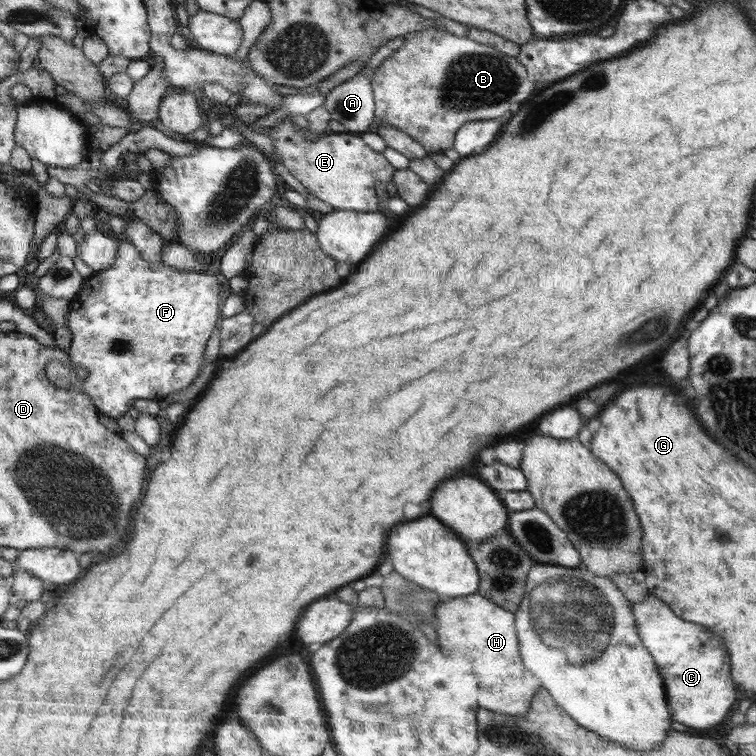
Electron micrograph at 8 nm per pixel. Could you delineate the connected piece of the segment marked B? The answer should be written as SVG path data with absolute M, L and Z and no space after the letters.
M426 28L405 37L404 44L388 59L382 60L371 79L375 99L374 128L380 122L394 126L416 139L433 156L453 148L458 129L466 123L509 117L510 106L524 102L536 90L536 84L517 58L507 56L494 46L438 28Z

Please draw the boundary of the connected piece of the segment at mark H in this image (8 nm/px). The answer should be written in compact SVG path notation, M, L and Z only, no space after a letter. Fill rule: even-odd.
M480 592L446 600L446 604L440 606L442 608L438 608L438 628L436 628L438 642L442 648L458 652L473 665L474 674L478 676L478 688L480 688L476 706L488 708L498 714L524 716L530 710L530 704L538 688L542 686L541 680L529 672L522 660L520 646L518 646L520 641L517 637L516 614L497 605L489 597L482 596Z

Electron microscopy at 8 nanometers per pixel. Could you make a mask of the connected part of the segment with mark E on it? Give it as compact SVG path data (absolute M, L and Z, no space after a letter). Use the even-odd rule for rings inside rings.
M288 114L284 118L284 122L268 127L264 133L272 138L274 151L278 154L279 160L282 160L284 167L308 189L308 194L327 202L333 206L334 210L354 210L356 212L376 212L379 210L378 196L374 186L376 186L376 182L390 182L395 169L382 153L368 147L364 139L360 138L360 134L327 131L316 137L308 136L301 127L292 122L292 114Z

